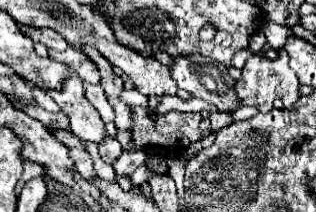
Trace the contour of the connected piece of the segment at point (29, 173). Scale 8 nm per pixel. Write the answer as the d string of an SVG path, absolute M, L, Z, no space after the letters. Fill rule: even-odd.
M24 159L24 173L22 173L22 179L20 179L18 185L16 185L16 195L20 195L20 189L22 189L22 185L24 185L28 179L32 179L32 177L42 177L44 171L46 171L46 169L40 167L38 163L32 163L32 161Z

